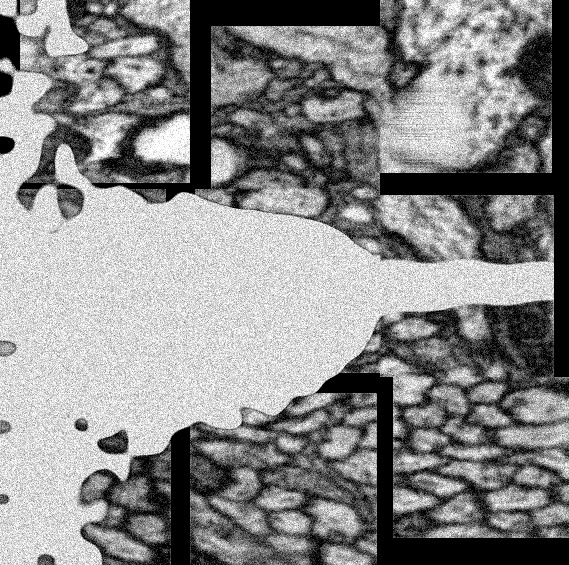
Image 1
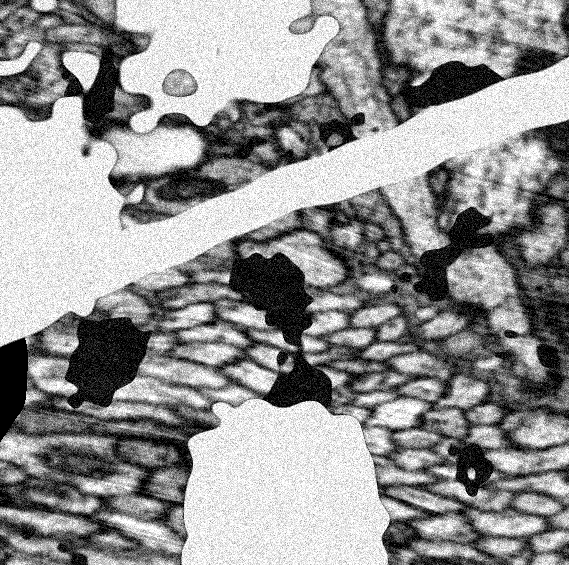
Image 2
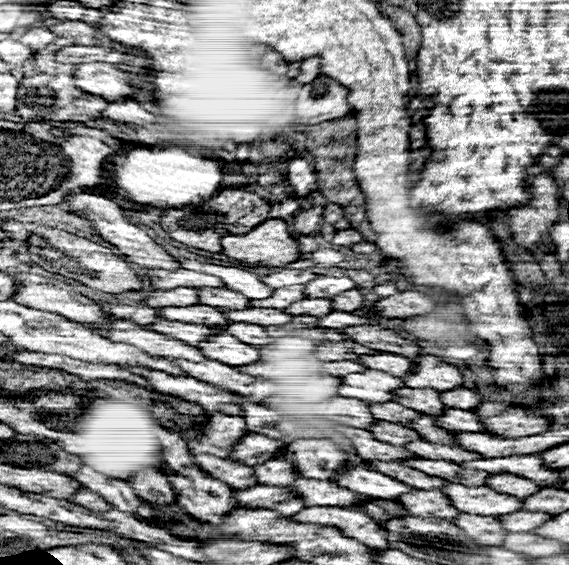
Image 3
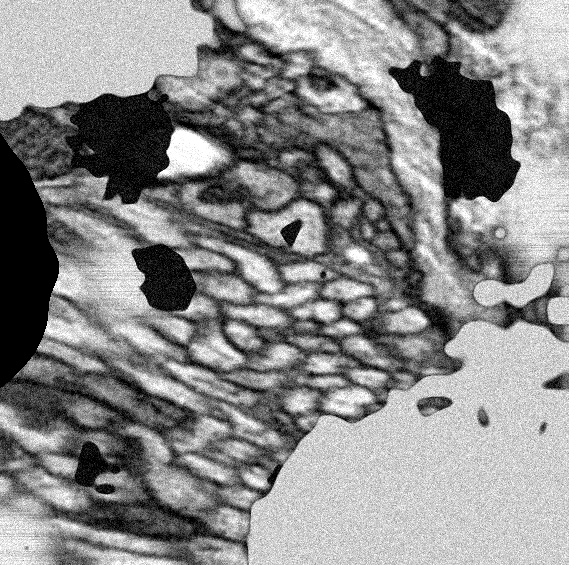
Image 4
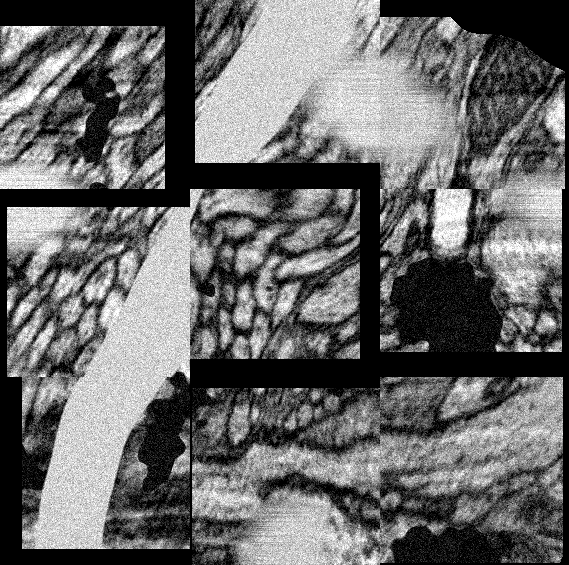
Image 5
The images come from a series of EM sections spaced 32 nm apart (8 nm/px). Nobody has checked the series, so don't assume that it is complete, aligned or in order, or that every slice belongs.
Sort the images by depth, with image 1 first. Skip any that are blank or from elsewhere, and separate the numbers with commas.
1, 2, 3, 4, 5

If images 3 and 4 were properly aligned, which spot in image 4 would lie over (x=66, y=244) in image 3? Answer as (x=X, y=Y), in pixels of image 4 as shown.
(x=81, y=226)

